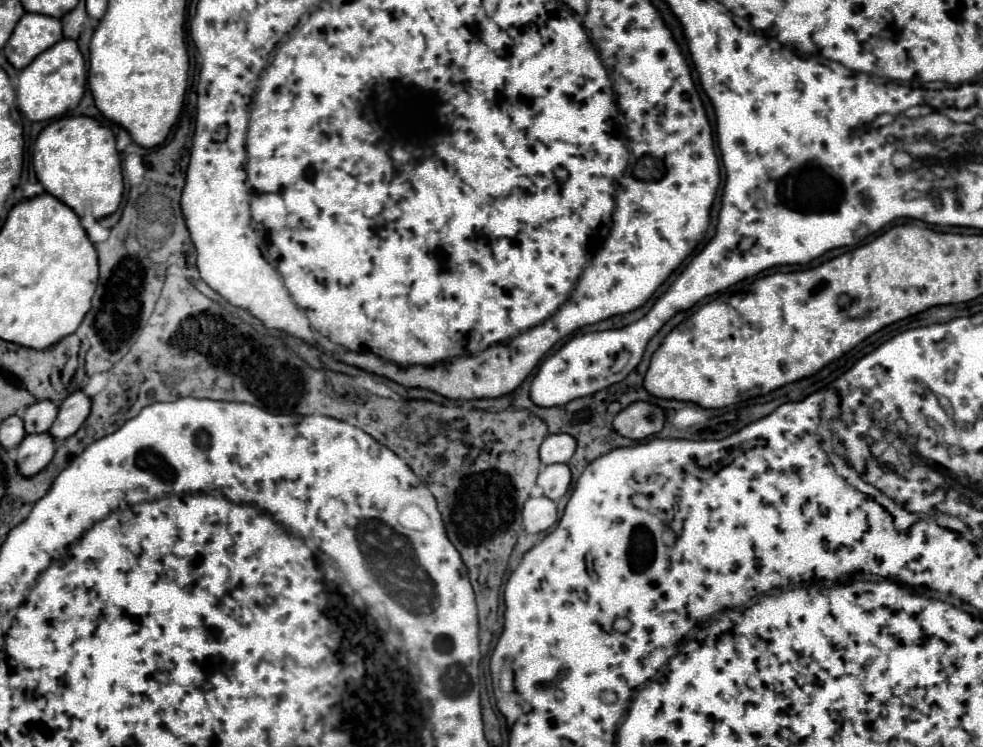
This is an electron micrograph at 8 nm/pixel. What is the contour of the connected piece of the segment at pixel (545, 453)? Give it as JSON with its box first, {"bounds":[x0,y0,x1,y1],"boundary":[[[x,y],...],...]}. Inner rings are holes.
{"bounds":[540,435,578,465],"boundary":[[[548,435],[540,445],[540,461],[544,465],[568,463],[574,455],[576,445],[578,443],[574,443],[572,435]]]}

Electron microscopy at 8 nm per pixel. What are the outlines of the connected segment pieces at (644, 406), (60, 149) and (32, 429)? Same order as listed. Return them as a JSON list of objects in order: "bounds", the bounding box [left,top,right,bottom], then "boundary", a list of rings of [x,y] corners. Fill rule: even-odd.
[{"bounds":[614,401,666,441],"boundary":[[[634,401],[614,417],[614,429],[628,439],[642,441],[662,431],[666,423],[666,411],[648,401]]]},{"bounds":[32,115,122,219],"boundary":[[[66,115],[46,125],[36,139],[32,163],[44,189],[64,201],[80,217],[88,207],[96,219],[106,217],[114,213],[122,201],[122,159],[116,149],[114,133],[92,117]]]},{"bounds":[22,399,58,433],"boundary":[[[50,399],[36,401],[22,415],[26,433],[44,433],[44,431],[48,431],[52,427],[56,415],[58,415],[58,405],[54,401],[50,401]]]}]

